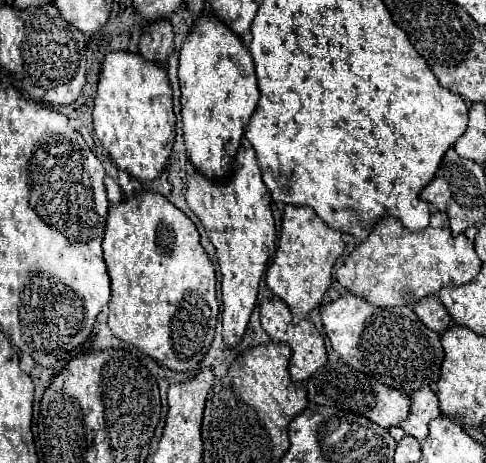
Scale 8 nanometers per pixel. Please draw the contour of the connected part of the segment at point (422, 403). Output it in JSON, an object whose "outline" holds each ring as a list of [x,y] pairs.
{"outline":[[[422,386],[420,390],[412,390],[410,394],[410,414],[406,420],[400,422],[400,428],[414,436],[416,440],[426,438],[428,422],[438,418],[440,412],[440,402],[436,394],[430,390],[430,386]]]}

